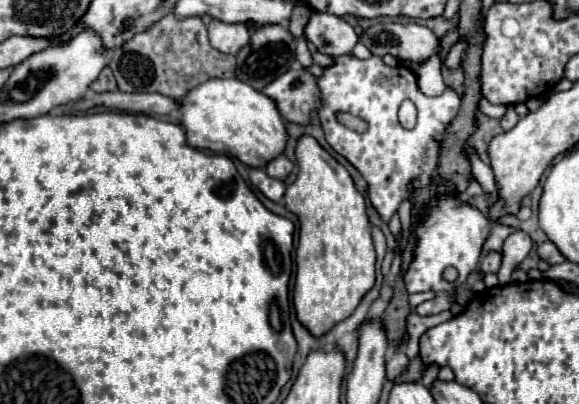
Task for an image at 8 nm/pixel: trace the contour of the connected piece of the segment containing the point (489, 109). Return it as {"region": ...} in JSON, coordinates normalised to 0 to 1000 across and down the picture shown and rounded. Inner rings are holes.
{"region":[[[829,243],[829,252],[826,252],[826,272],[829,272],[832,282],[846,287],[846,292],[857,292],[857,297],[874,277],[870,262],[853,262],[853,257],[839,252],[839,243]]]}

